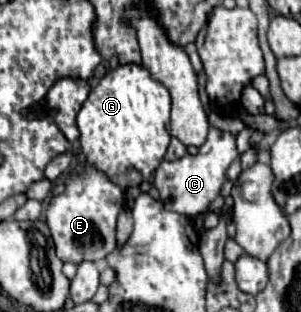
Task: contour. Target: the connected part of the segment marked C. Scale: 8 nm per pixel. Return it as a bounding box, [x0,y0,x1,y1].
[153,127,239,217]

